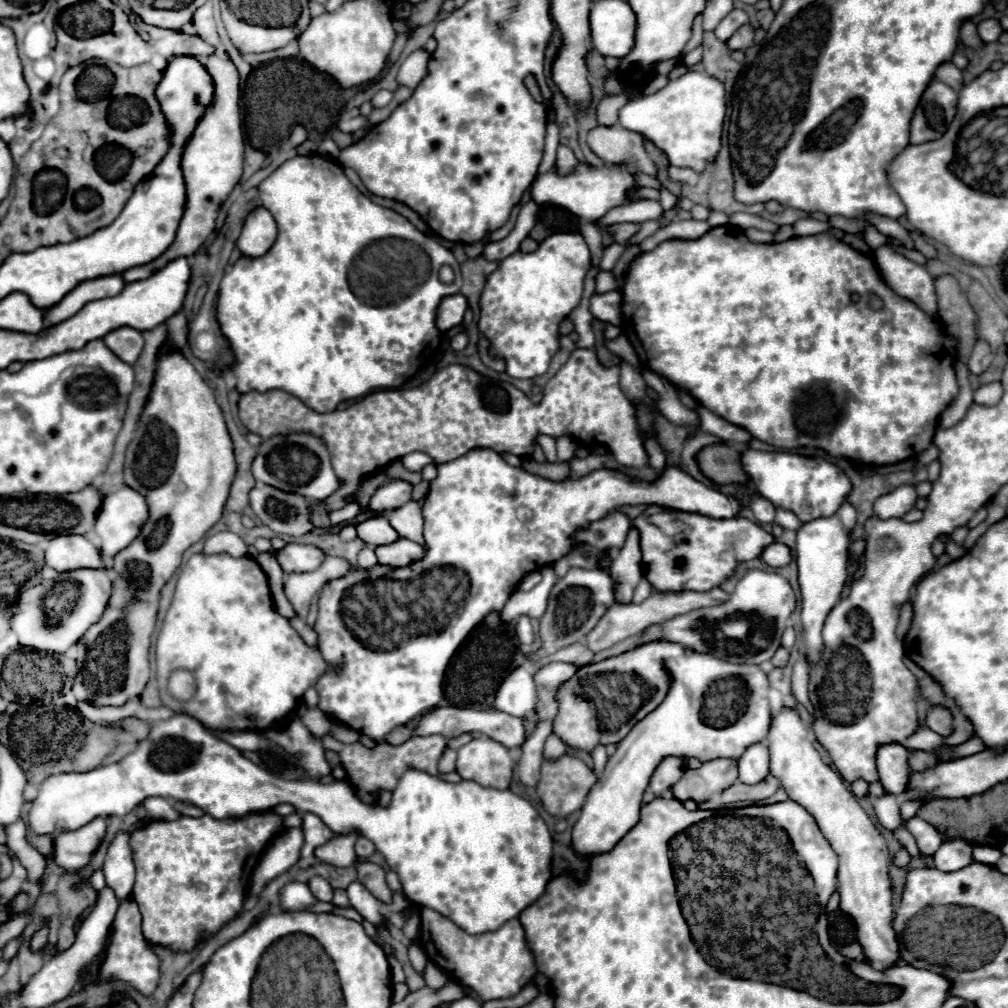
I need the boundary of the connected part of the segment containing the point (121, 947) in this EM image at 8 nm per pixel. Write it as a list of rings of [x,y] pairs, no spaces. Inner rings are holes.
[[[122,900],[114,922],[110,926],[110,942],[106,946],[106,960],[102,960],[100,964],[100,972],[98,972],[98,980],[100,982],[112,982],[112,980],[122,980],[128,986],[136,988],[142,996],[152,996],[152,992],[158,986],[160,980],[160,958],[154,952],[152,944],[148,940],[144,940],[142,934],[142,916],[138,910],[138,904],[134,900]]]

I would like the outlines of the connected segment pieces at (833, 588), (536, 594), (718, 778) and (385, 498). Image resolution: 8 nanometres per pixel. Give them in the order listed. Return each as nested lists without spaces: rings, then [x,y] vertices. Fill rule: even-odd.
[[[844,502],[830,518],[818,518],[802,524],[796,534],[796,564],[798,584],[802,594],[802,624],[804,624],[804,650],[808,664],[814,664],[822,654],[822,626],[828,612],[838,604],[840,592],[846,582],[846,560],[850,546],[850,532],[856,524],[856,508]]]
[[[544,566],[542,568],[542,580],[540,584],[536,584],[532,590],[522,592],[516,590],[508,604],[504,606],[500,618],[504,624],[514,624],[514,620],[522,614],[530,616],[530,618],[540,618],[546,610],[546,602],[548,602],[548,594],[552,590],[552,586],[558,582],[558,574],[554,572],[554,566]]]
[[[718,758],[704,762],[698,770],[686,770],[682,780],[672,786],[672,794],[676,800],[684,802],[692,798],[694,802],[704,802],[712,794],[726,790],[738,778],[736,760]]]
[[[392,480],[374,492],[368,510],[376,512],[378,516],[384,516],[386,512],[404,506],[410,500],[410,492],[412,492],[412,484],[404,480]]]

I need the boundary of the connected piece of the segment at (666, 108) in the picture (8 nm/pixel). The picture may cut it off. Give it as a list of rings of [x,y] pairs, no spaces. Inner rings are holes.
[[[686,72],[678,80],[670,80],[652,96],[630,100],[618,114],[618,124],[640,132],[660,148],[668,162],[678,168],[692,168],[702,174],[718,156],[722,146],[722,128],[726,118],[724,84],[704,72]]]

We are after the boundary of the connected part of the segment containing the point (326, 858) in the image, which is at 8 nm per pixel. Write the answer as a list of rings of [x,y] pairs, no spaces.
[[[358,832],[340,834],[340,836],[332,838],[330,842],[318,846],[314,850],[314,856],[320,862],[332,864],[332,866],[338,866],[338,868],[352,866],[357,860],[355,853],[356,838],[358,838]]]

